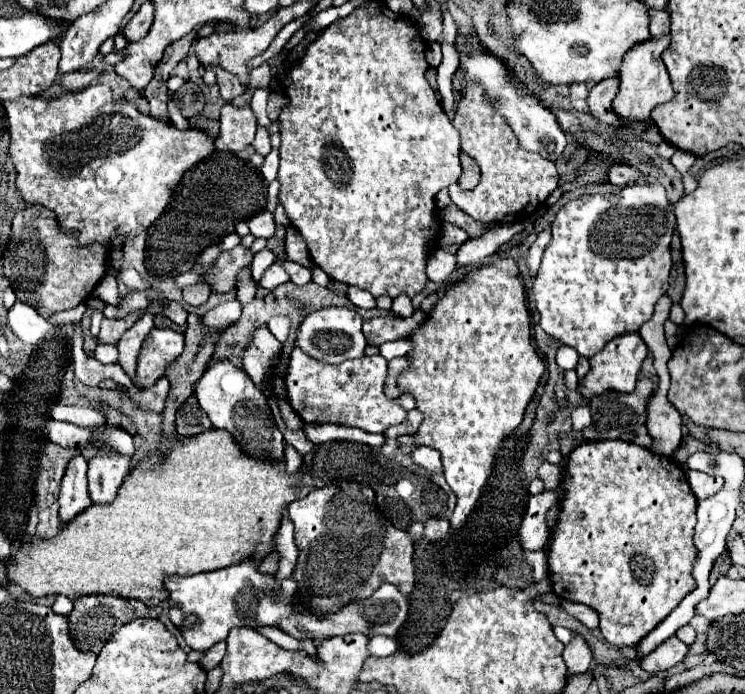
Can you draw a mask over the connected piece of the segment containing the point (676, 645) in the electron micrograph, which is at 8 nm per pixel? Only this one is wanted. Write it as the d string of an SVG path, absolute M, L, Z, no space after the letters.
M670 637L658 649L654 649L650 655L646 655L646 659L640 661L640 667L646 673L654 675L658 671L678 665L686 657L686 653L688 653L688 645L682 643L678 637Z

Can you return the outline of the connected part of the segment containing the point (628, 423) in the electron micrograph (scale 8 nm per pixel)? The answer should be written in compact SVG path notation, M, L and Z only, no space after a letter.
M642 377L636 383L636 389L632 393L604 393L598 395L594 399L590 399L590 411L592 411L592 425L584 431L584 437L588 441L604 441L604 439L618 439L622 433L630 433L636 431L638 427L642 427L648 419L646 415L646 407L648 407L648 399L654 393L654 385L650 379Z

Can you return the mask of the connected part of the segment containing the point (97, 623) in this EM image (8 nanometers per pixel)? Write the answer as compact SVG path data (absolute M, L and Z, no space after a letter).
M86 595L78 597L74 601L74 609L68 615L70 623L70 637L74 645L80 651L92 651L100 653L104 643L126 623L138 619L138 617L158 617L162 613L162 607L146 607L138 599L124 599L124 597L114 597L114 595Z

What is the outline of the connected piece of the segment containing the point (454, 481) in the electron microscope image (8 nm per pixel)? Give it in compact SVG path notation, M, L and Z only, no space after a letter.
M498 259L492 265L472 269L468 279L456 283L438 301L428 319L410 335L414 339L414 351L408 355L410 367L400 375L400 387L404 393L416 397L416 407L424 413L424 421L416 435L404 435L398 437L398 441L404 453L410 453L416 445L426 445L440 453L446 481L458 497L456 509L448 519L452 529L464 525L486 483L486 477L490 477L494 455L498 453L502 439L506 439L506 435L522 423L524 409L534 397L538 381L546 371L544 359L532 345L530 321L516 261Z

